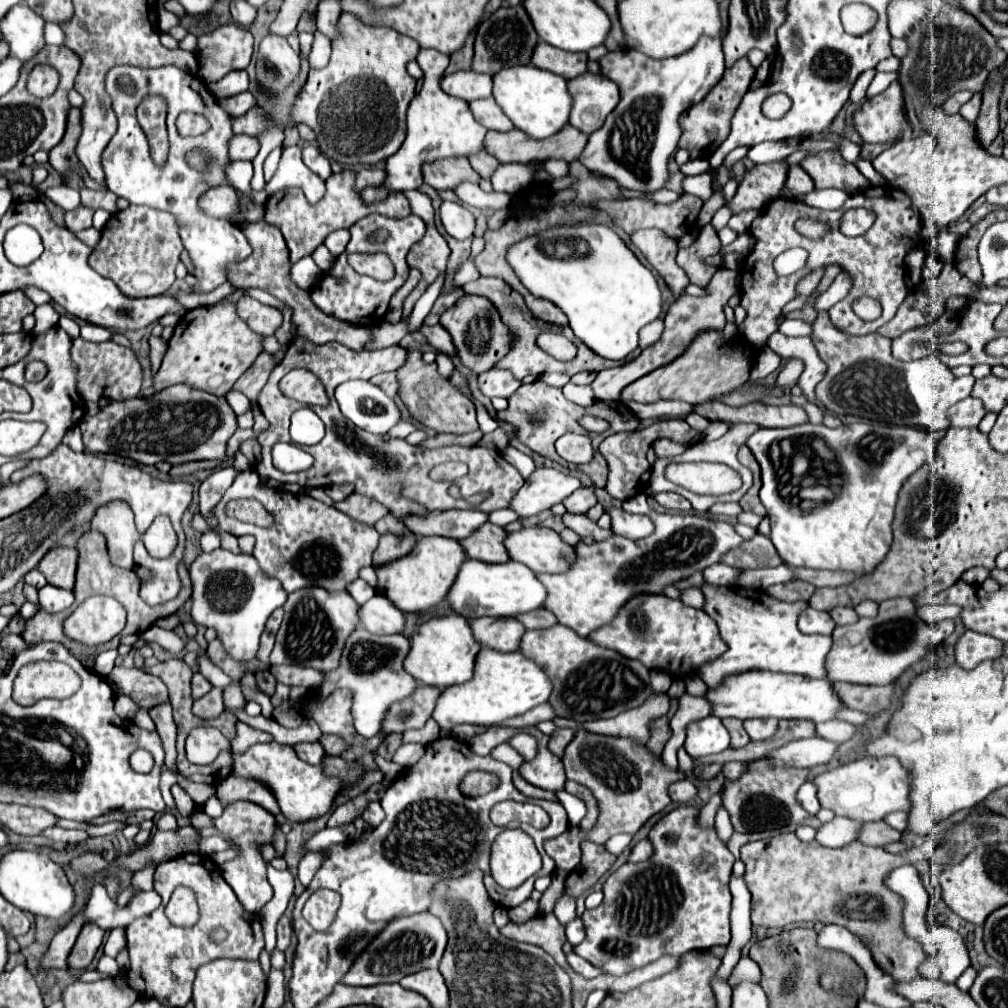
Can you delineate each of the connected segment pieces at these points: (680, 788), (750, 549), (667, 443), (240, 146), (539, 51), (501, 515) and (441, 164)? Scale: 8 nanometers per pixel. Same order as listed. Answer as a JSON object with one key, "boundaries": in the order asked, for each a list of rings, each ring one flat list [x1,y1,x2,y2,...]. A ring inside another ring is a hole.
{"boundaries":[[[690,780,674,782,674,784,670,784,670,788,668,788,668,796,670,796,674,802,678,802,678,804,694,802,694,798,696,798,696,786,694,786]],[[756,534,752,540,742,542,738,548,730,550,720,558,722,564,746,570,746,568,770,568,778,566,782,560,774,550,774,544,768,536]],[[666,438,664,440,656,440,652,444,652,448,654,448,656,456,664,456,664,458,672,458,672,454,682,454,686,450,684,444,672,442,672,440,666,440]],[[236,134,228,142,230,160,252,160,258,154,258,150,258,140,248,134]],[[538,42,532,54,532,66,554,72,566,80,586,72,588,56,584,52,566,52,546,42]],[[508,508,494,510,494,512,490,512,490,514,488,514,488,522,498,524,498,526,506,526,506,524,510,524,510,522,514,522,514,520,516,520,516,516,514,516]],[[464,156,442,158,432,164,424,164,422,176,424,176,424,184,428,184,436,190,452,190,462,180,468,180,474,184,478,184,478,180,480,180,478,172,470,166,468,158,464,158]]]}

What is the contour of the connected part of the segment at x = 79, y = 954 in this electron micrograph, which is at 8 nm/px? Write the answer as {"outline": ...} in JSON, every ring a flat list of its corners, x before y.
{"outline":[[86,924,80,934,78,934,78,940,68,956,68,968,70,970,86,970,90,966,90,962,94,960,94,954,98,950,98,946,102,944,102,938,104,938,104,930,94,926,94,924]]}

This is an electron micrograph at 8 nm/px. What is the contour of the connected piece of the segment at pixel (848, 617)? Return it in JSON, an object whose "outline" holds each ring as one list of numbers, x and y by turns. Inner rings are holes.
{"outline":[[834,608,834,610,830,612,830,616,836,620,838,626,842,626,842,624,852,624,852,622,858,620,858,616,854,614,854,610,850,610,850,608]]}

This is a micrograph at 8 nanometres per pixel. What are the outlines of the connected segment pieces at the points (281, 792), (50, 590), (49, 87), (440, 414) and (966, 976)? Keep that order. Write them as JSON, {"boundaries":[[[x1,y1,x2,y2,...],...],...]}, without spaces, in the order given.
{"boundaries":[[[268,742,268,744,254,744,246,752,234,752,232,754,232,776,238,778,250,778,260,784,264,784,276,798,282,814,286,816,288,822,292,824,302,824,308,820,318,820,324,814,330,812,336,794,340,792,340,782,336,778,326,778,322,774,322,764,320,766,310,766,302,762,292,746,282,746,278,742]],[[50,584,38,588,38,596,40,596,40,606,46,612,62,612,66,610,72,602,74,602,74,594,72,590,62,590,62,588,54,588]],[[34,66,28,74,28,92,36,98,46,98,56,92,58,86,58,72,54,66]],[[410,350,410,358,406,366,398,370,398,382,404,382,404,406,408,408,410,416,426,428,434,432,448,432,448,434,468,434,478,430,476,410,474,404,462,396,446,378,438,374,436,364,424,364,420,360,420,350]],[[968,968,968,970,964,970,964,974,956,980,956,986,958,986,962,992,968,992,970,986,972,986,972,982,974,982,974,978,976,978,976,970,974,970,974,968]]]}

